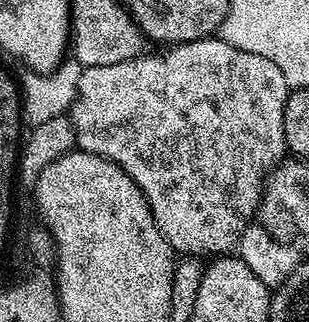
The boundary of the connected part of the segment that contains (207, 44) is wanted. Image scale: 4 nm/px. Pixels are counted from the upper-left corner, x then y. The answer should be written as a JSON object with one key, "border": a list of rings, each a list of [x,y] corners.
{"border":[[[212,35],[203,37],[200,41],[184,41],[176,44],[169,53],[164,57],[150,57],[144,55],[142,57],[134,57],[125,63],[109,63],[109,67],[93,67],[92,69],[84,68],[82,79],[79,81],[79,94],[72,103],[69,116],[72,125],[75,126],[77,136],[77,145],[82,152],[96,153],[105,159],[109,159],[113,163],[117,163],[123,168],[123,172],[128,173],[133,181],[139,185],[139,189],[147,196],[147,206],[151,209],[153,219],[157,223],[157,227],[161,231],[161,235],[165,235],[165,239],[171,244],[172,250],[179,255],[202,255],[201,253],[211,253],[210,255],[223,255],[228,251],[234,250],[239,244],[239,238],[246,231],[247,226],[256,220],[259,212],[259,203],[263,199],[263,191],[265,182],[268,180],[269,174],[274,170],[275,166],[280,164],[288,156],[287,136],[285,135],[285,111],[287,107],[287,98],[289,96],[289,86],[285,75],[281,75],[281,67],[277,67],[277,63],[269,63],[269,59],[261,59],[261,55],[253,55],[249,51],[241,51],[237,47],[233,47],[229,43],[225,43],[218,36]]]}

